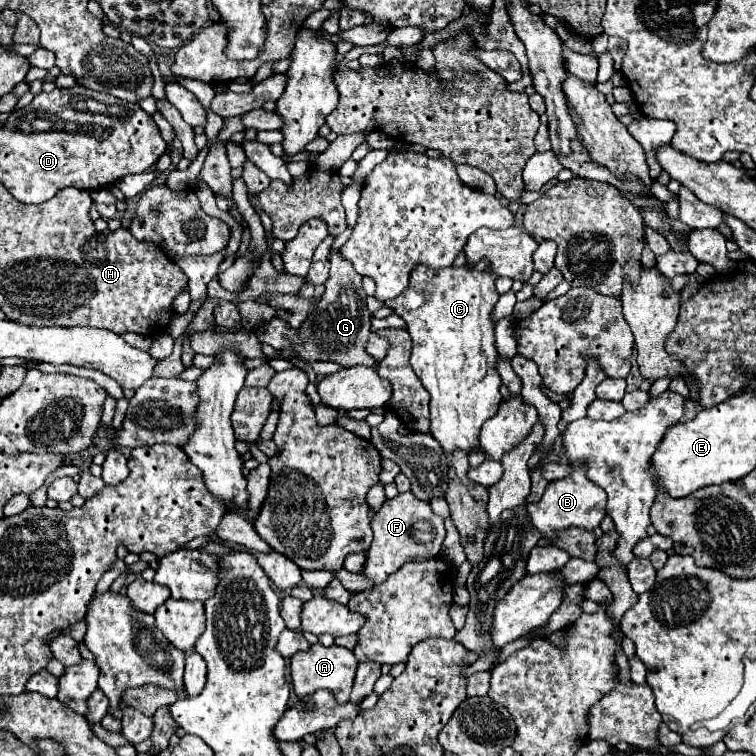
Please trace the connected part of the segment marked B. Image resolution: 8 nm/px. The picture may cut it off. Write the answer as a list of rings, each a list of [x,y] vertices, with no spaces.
[[[580,461],[570,463],[570,467],[572,467],[572,471],[568,473],[568,477],[548,483],[540,503],[528,505],[528,515],[534,523],[534,527],[546,539],[554,539],[554,535],[558,531],[564,531],[568,527],[580,527],[580,529],[592,531],[600,525],[600,521],[606,515],[606,493],[604,493],[604,489],[600,489],[598,485],[594,485],[586,477],[586,465],[582,465]]]

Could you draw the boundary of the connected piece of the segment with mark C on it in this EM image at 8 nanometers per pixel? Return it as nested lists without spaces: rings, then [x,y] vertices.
[[[488,261],[444,269],[418,263],[408,289],[396,301],[384,303],[406,321],[406,331],[414,343],[410,365],[432,395],[430,433],[446,453],[456,449],[468,453],[480,451],[480,427],[496,413],[502,401],[492,321],[492,309],[500,297],[494,285],[496,277]]]

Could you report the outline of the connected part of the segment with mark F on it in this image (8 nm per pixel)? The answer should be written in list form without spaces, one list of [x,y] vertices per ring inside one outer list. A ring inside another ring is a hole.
[[[412,493],[396,495],[388,499],[382,509],[372,519],[374,541],[368,549],[368,559],[364,565],[364,575],[374,583],[384,583],[392,573],[396,573],[406,561],[420,561],[420,557],[436,557],[440,555],[442,541],[446,537],[444,521],[436,515],[428,501],[418,499]]]

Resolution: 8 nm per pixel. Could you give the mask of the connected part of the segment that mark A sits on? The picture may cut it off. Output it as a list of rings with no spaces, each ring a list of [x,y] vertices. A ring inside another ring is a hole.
[[[316,643],[308,649],[308,653],[296,653],[290,659],[290,669],[292,669],[290,675],[292,675],[294,691],[298,697],[304,697],[304,695],[310,695],[318,689],[332,689],[336,693],[336,699],[340,703],[346,703],[350,699],[350,689],[354,683],[356,665],[358,665],[358,661],[350,649],[338,647],[338,645],[324,647],[324,645]]]

